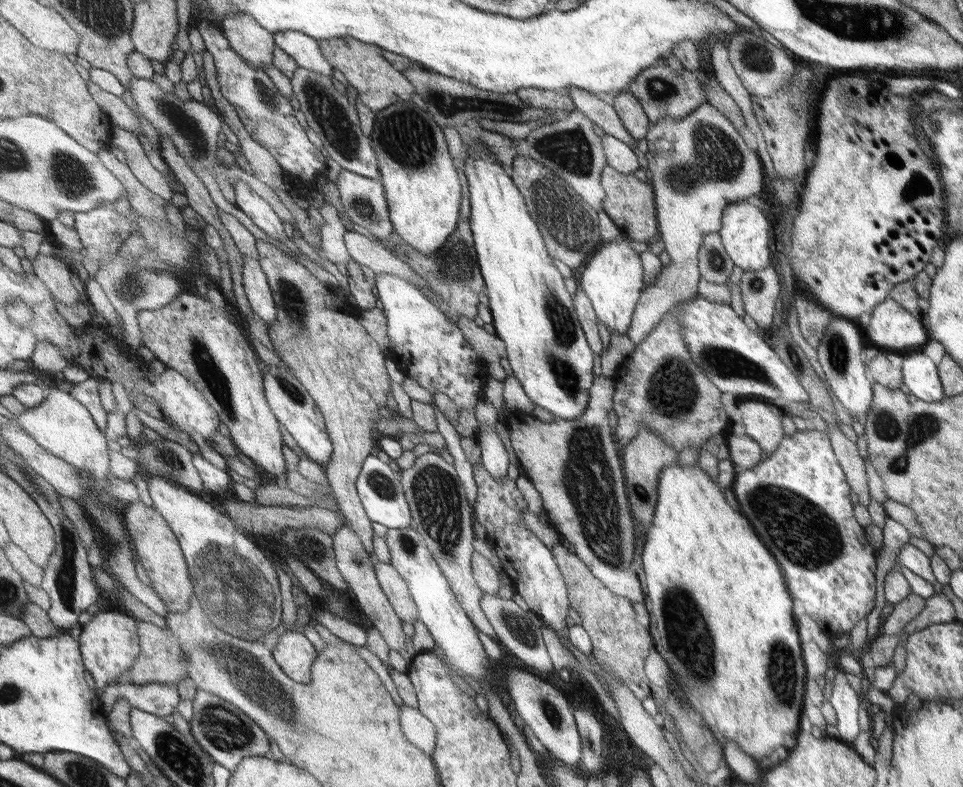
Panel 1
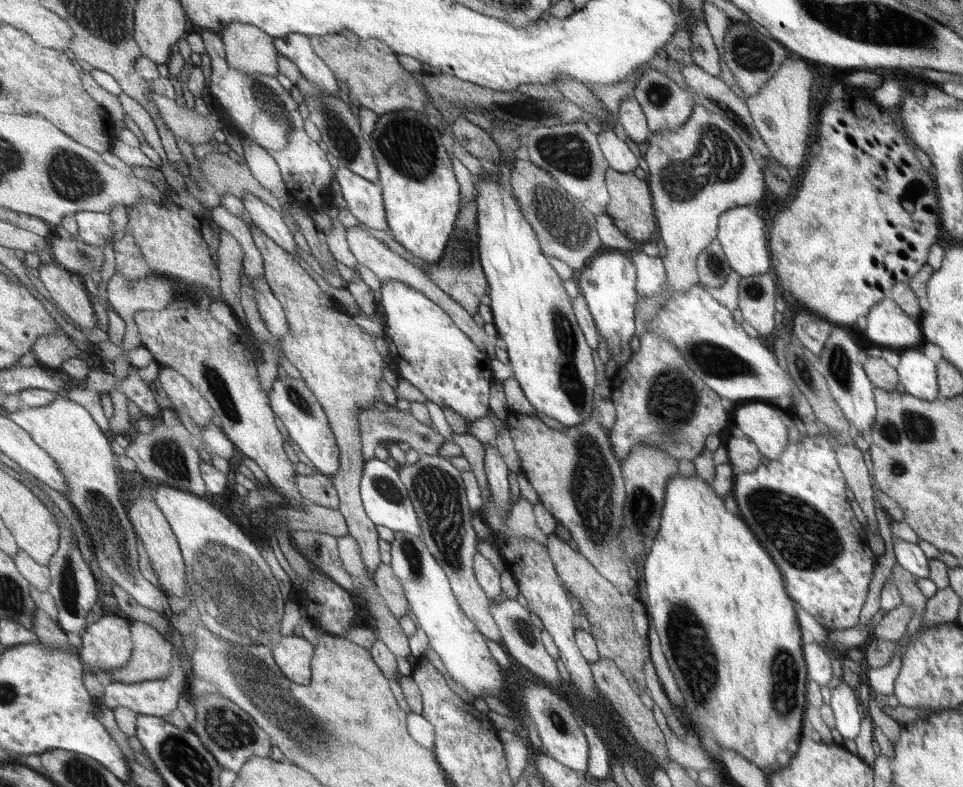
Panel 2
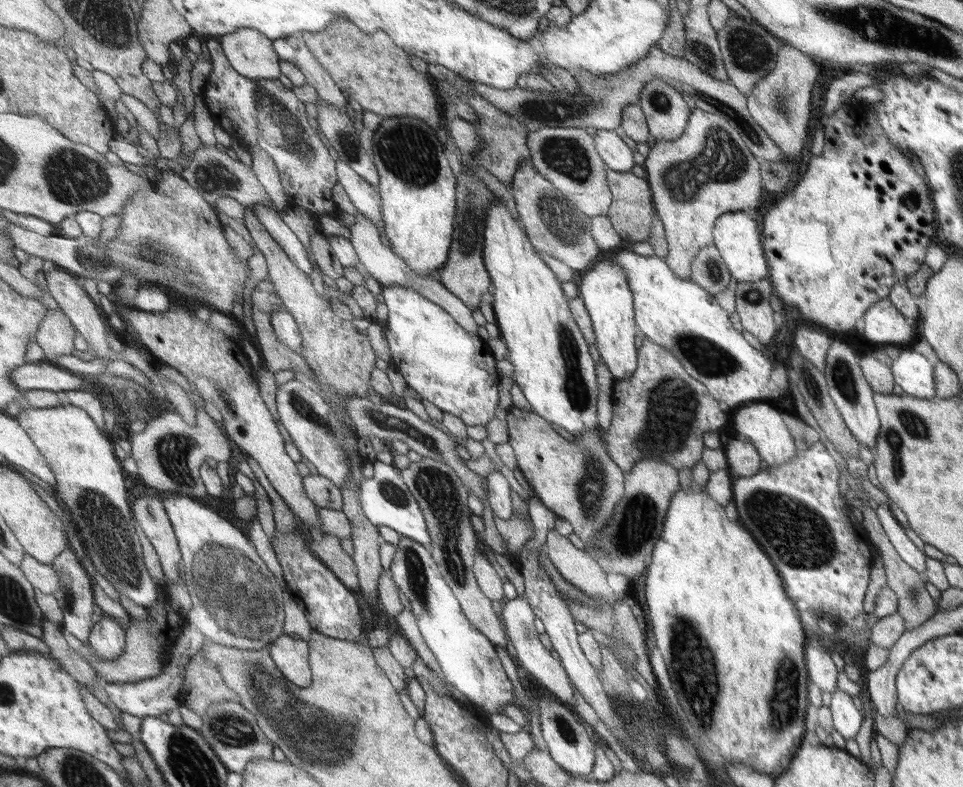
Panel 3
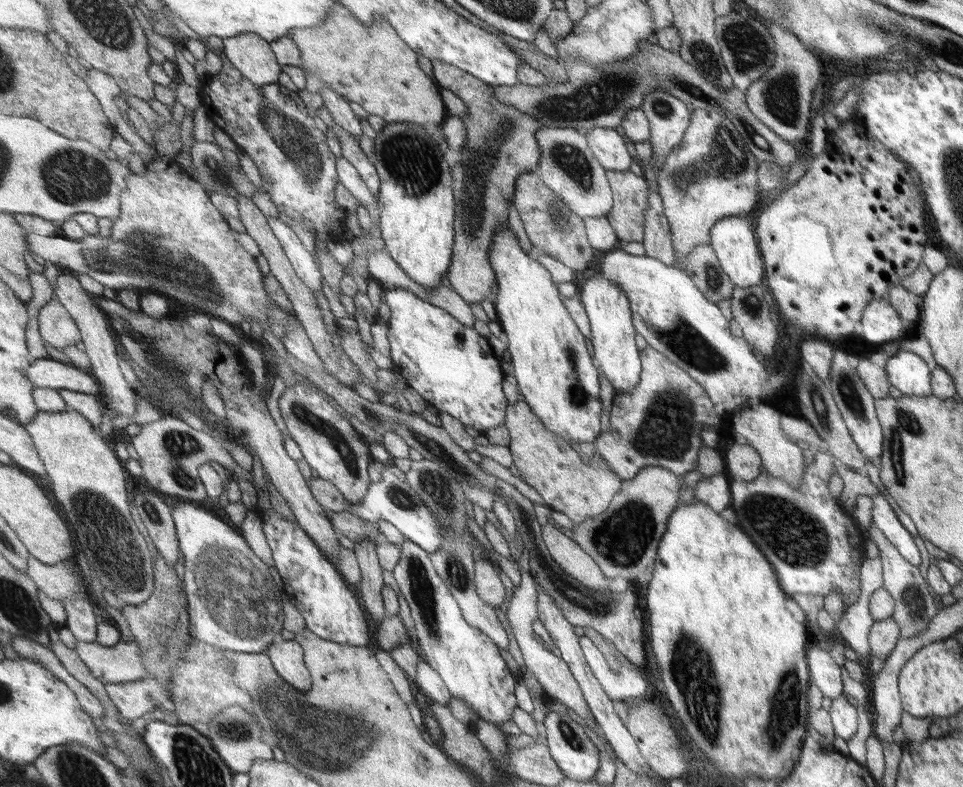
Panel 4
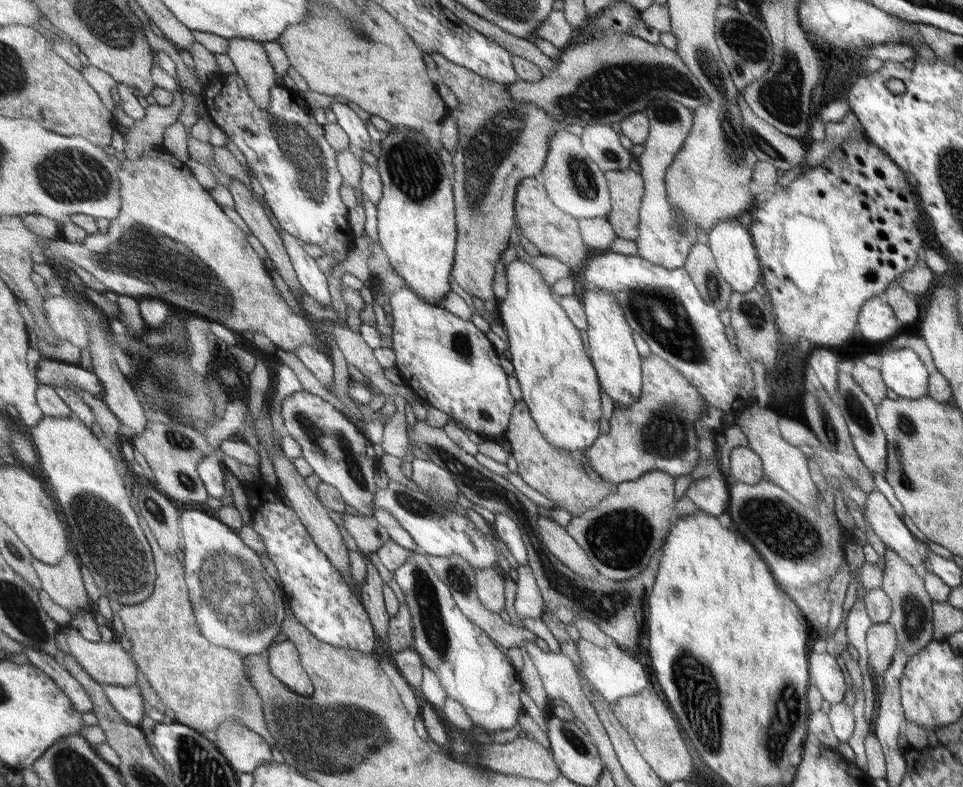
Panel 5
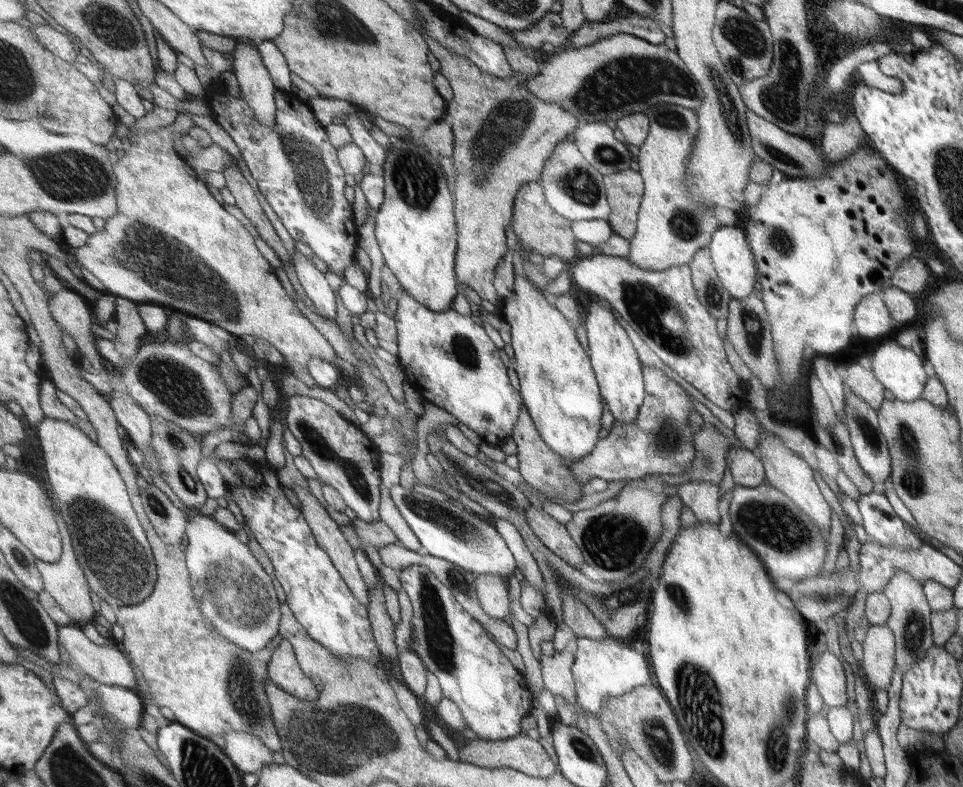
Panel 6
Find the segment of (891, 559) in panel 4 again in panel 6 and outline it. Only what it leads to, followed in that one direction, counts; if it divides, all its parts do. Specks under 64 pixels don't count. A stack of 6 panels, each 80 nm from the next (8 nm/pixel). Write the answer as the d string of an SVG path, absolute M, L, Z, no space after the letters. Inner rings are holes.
M898 570L889 578L882 593L890 604L890 616L884 624L895 635L895 666L902 670L901 674L905 674L904 670L911 664L915 664L915 661L918 661L932 645L930 627L930 612L932 610L923 594L922 584L902 570Z

